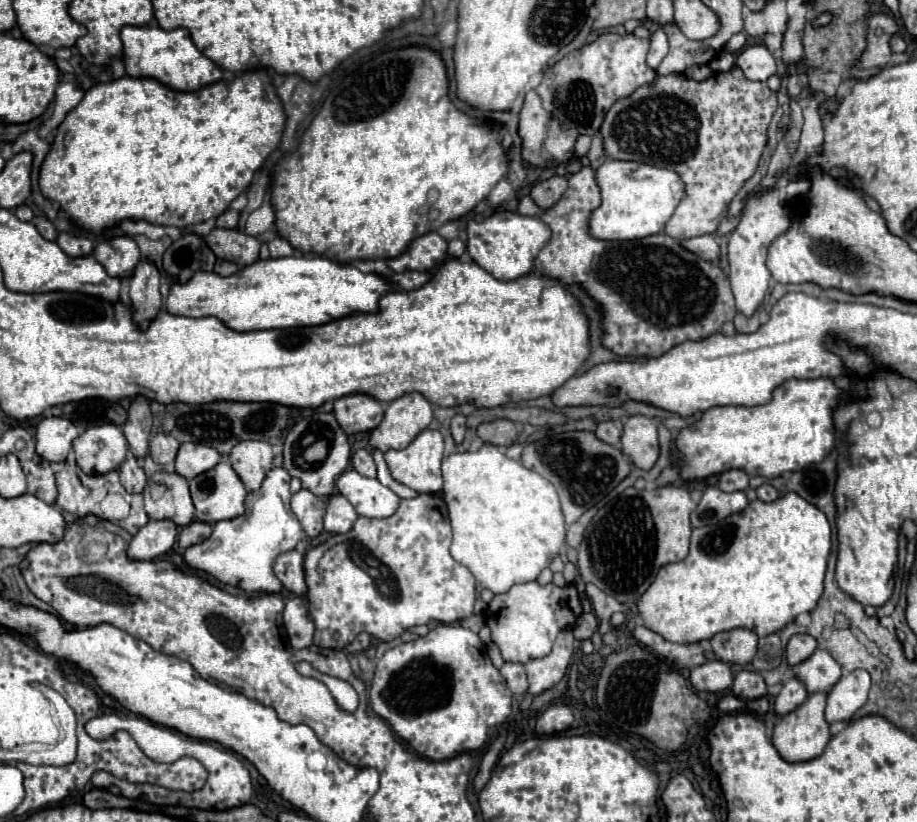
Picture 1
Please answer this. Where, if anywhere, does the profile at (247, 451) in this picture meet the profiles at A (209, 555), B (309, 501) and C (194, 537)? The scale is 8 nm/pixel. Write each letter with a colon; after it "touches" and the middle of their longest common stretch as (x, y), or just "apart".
A: touches (262, 481)
B: apart
C: apart

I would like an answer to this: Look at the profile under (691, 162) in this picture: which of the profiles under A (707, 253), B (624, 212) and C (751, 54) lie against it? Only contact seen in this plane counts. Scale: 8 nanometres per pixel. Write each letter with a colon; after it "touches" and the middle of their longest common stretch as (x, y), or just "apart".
A: touches (697, 236)
B: touches (661, 167)
C: touches (746, 77)

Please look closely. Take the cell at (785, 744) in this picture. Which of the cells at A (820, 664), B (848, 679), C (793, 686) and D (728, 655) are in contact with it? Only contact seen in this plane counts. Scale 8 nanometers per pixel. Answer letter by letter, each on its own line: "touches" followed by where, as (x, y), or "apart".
A: touches (817, 692)
B: touches (824, 709)
C: touches (794, 709)
D: apart

